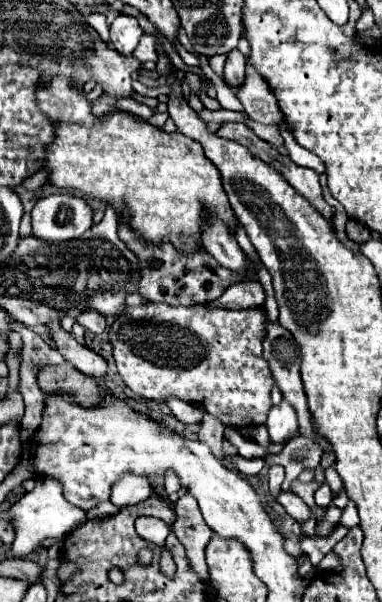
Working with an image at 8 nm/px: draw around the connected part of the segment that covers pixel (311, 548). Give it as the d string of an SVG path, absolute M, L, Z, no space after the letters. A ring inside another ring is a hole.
M312 513L311 519L301 524L301 529L305 532L305 536L299 538L299 543L302 550L309 556L309 559L314 568L316 568L323 557L333 550L334 546L348 533L348 529L343 525L327 537L317 537L314 535L314 530L317 523L315 513Z

